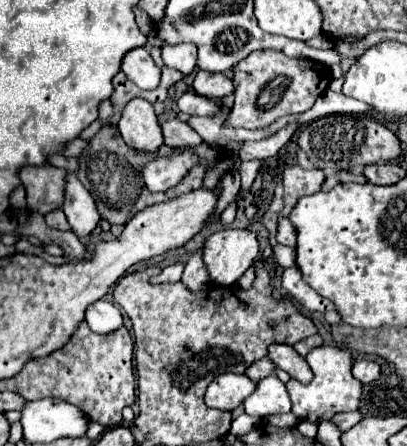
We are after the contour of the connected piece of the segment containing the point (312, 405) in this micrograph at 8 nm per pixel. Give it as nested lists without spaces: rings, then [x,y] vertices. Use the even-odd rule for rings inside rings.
[[[320,346],[308,352],[306,362],[310,364],[314,378],[310,384],[302,384],[298,380],[290,380],[286,390],[292,400],[292,412],[298,420],[320,422],[320,418],[332,418],[338,412],[358,410],[362,384],[352,376],[352,354],[346,348],[336,346]]]

